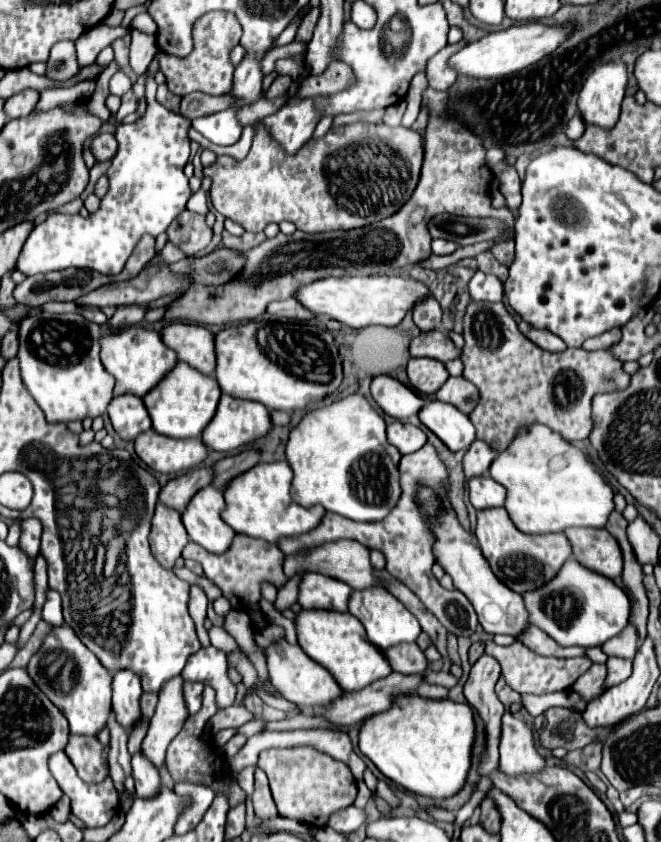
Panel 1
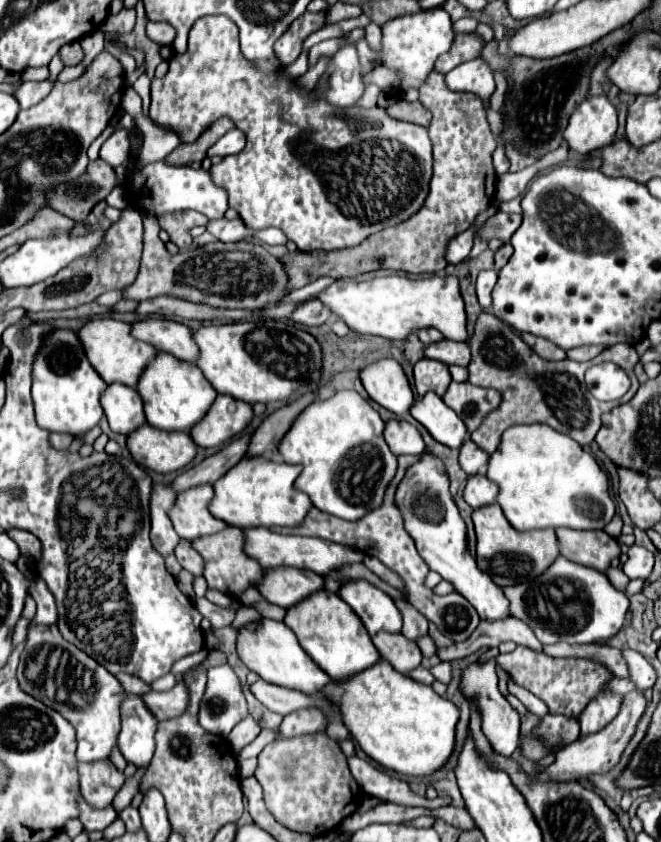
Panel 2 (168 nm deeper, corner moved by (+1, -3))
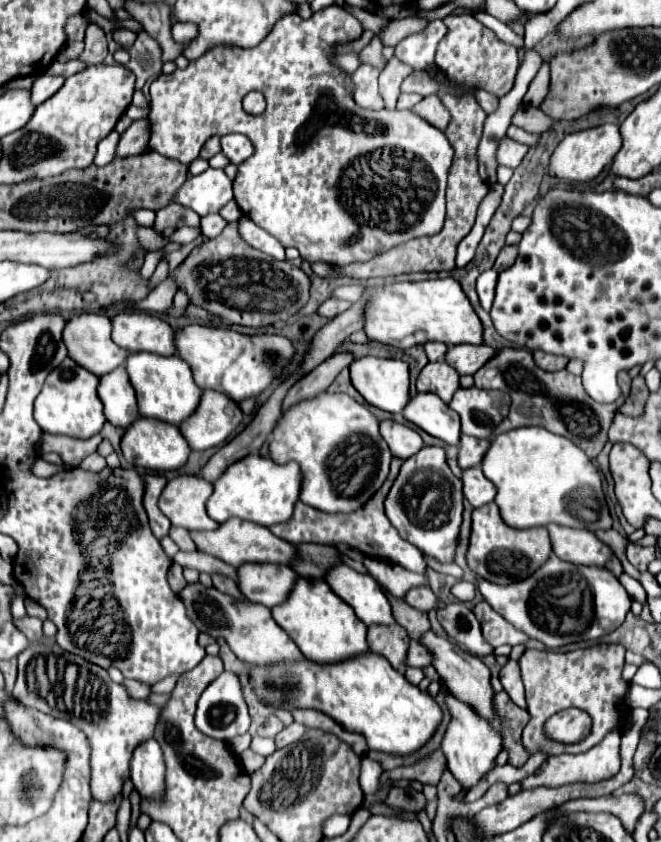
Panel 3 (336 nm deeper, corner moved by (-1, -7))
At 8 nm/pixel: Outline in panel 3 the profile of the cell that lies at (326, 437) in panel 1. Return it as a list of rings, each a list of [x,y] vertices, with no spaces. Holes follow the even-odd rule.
[[[324,393],[324,395],[316,395],[314,399],[308,399],[308,403],[296,403],[294,407],[290,407],[290,411],[284,411],[280,421],[276,423],[274,431],[272,431],[272,437],[270,437],[270,457],[276,461],[276,463],[288,463],[288,461],[296,461],[300,467],[302,467],[302,495],[300,495],[300,501],[304,501],[306,505],[310,507],[316,507],[320,511],[326,511],[326,513],[352,513],[356,509],[360,509],[376,491],[378,487],[384,483],[386,475],[388,475],[388,467],[390,467],[390,449],[386,445],[386,441],[382,439],[380,431],[378,431],[378,419],[360,403],[356,403],[352,397],[348,397],[346,393]]]

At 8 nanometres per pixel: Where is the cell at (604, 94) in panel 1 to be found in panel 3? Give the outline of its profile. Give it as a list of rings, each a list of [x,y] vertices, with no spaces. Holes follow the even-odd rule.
[[[604,125],[604,127],[594,127],[594,129],[586,129],[586,131],[576,131],[566,135],[558,147],[554,149],[550,161],[548,161],[548,175],[556,177],[560,181],[568,181],[568,183],[588,183],[594,177],[598,177],[602,173],[602,169],[614,159],[614,155],[620,149],[620,131],[614,125]]]

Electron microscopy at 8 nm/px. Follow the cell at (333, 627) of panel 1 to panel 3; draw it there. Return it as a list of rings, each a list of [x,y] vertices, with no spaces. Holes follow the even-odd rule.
[[[298,577],[294,591],[290,591],[290,599],[274,607],[272,617],[290,635],[298,649],[316,663],[336,663],[368,651],[366,625],[354,615],[350,605],[332,593],[328,583],[318,583],[318,579]]]

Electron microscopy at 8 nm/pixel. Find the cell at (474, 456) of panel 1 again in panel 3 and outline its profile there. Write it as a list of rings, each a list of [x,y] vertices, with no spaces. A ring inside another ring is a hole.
[[[462,435],[460,437],[460,451],[458,451],[458,465],[462,469],[470,469],[470,467],[480,465],[488,447],[490,447],[488,439],[474,439],[474,437]]]

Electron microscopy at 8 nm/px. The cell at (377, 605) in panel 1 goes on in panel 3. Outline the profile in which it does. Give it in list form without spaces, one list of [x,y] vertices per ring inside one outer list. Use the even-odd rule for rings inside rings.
[[[342,563],[342,567],[334,567],[334,571],[326,575],[326,583],[356,611],[358,619],[362,619],[366,625],[396,623],[382,587],[370,575],[358,573]]]

